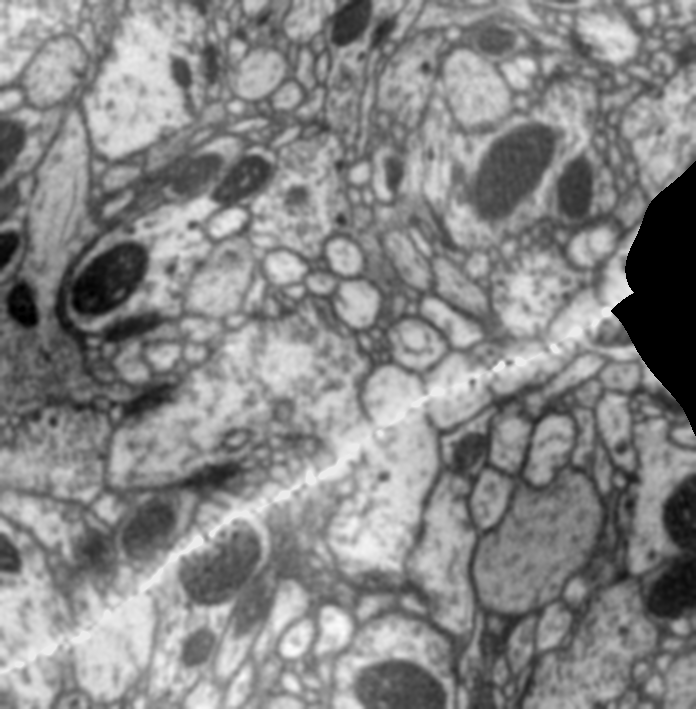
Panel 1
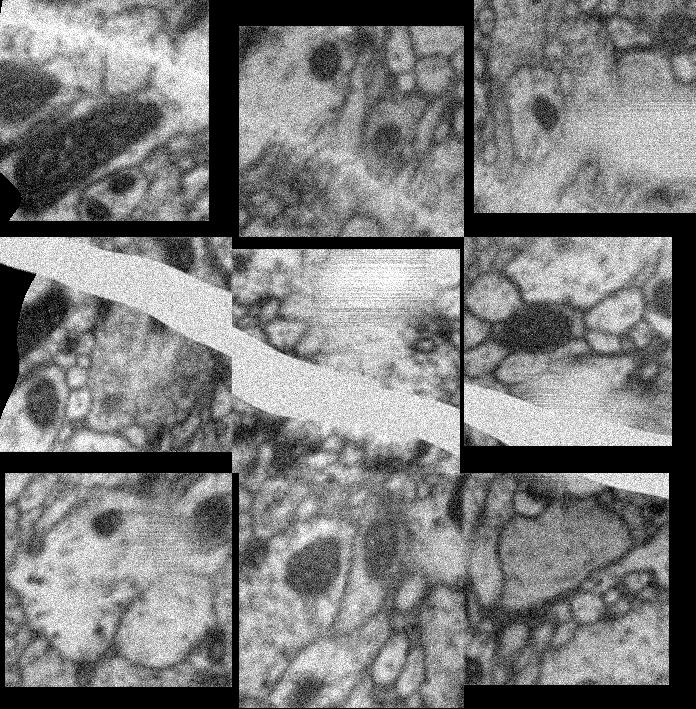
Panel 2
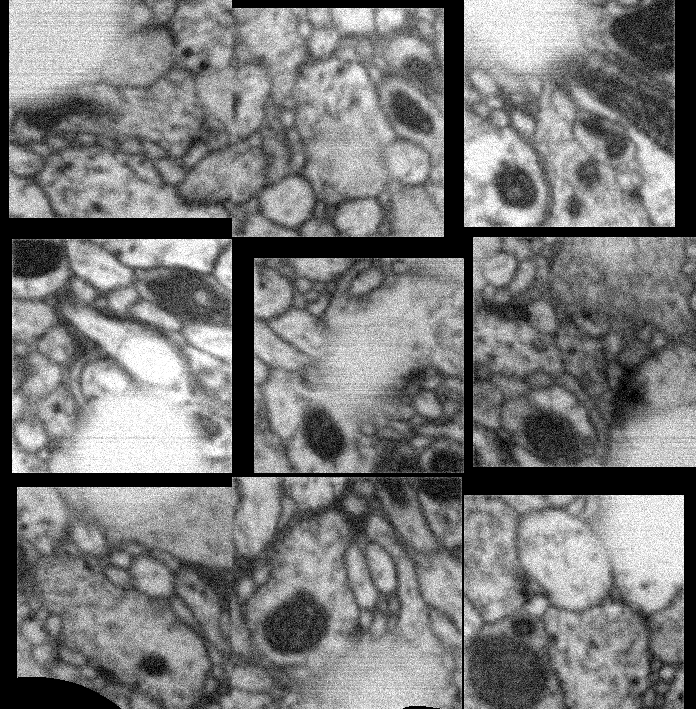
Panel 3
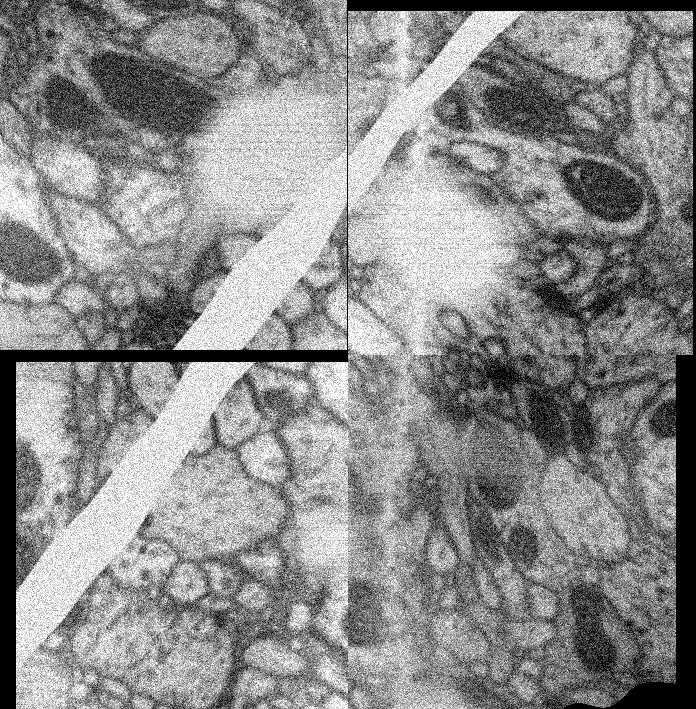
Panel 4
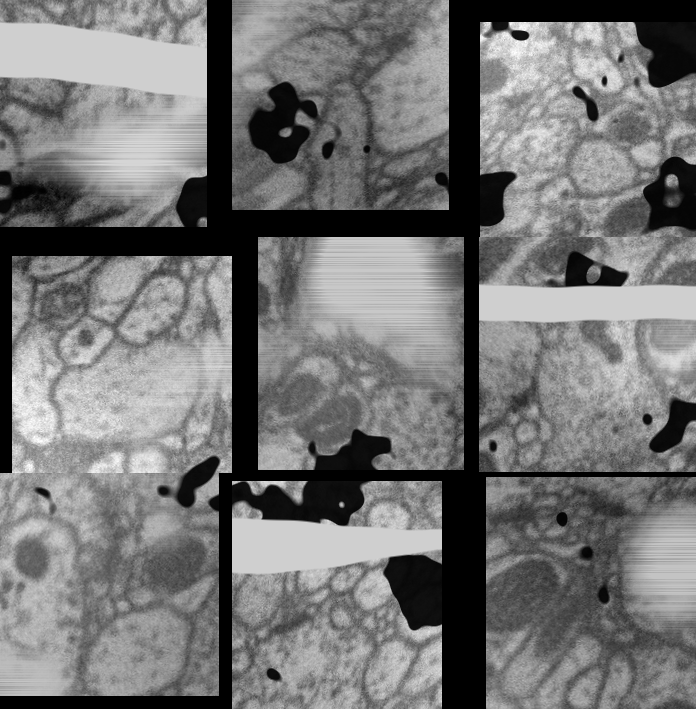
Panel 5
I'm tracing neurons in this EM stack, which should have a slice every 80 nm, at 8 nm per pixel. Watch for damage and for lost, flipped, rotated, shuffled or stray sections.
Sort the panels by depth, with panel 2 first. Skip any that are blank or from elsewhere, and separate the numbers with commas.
2, 3, 5, 1, 4

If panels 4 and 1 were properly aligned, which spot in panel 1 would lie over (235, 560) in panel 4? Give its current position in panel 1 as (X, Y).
(517, 618)

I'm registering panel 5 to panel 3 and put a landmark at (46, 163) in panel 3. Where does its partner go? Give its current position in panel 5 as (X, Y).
(169, 0)

